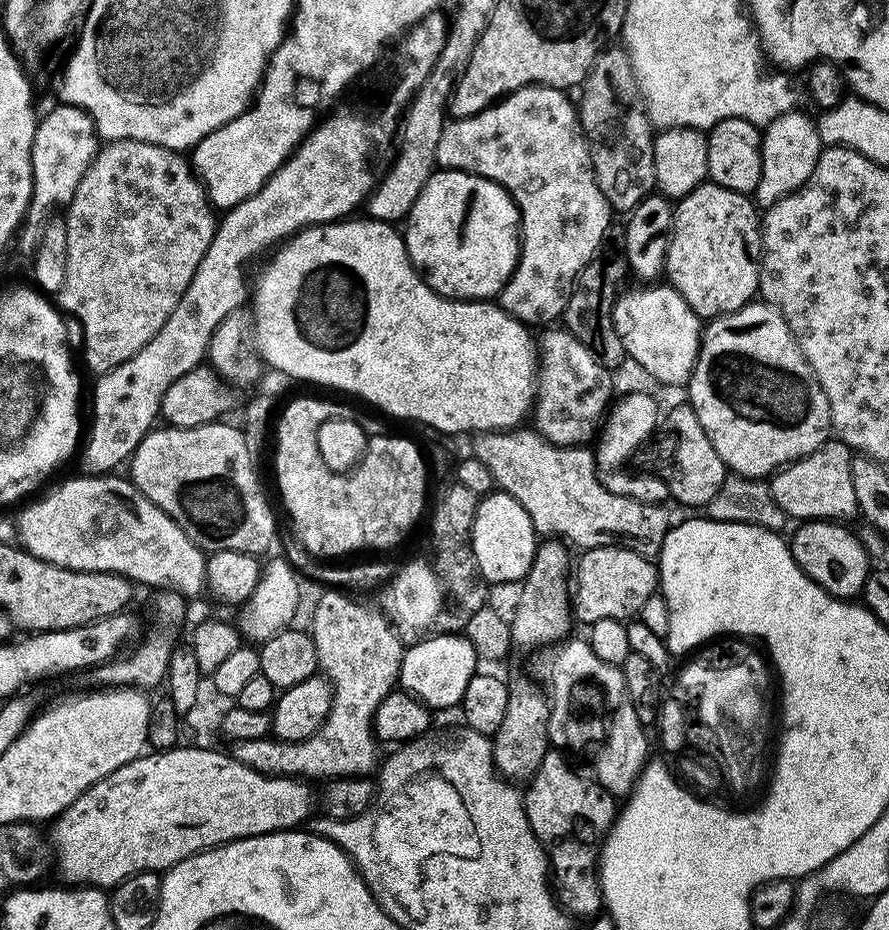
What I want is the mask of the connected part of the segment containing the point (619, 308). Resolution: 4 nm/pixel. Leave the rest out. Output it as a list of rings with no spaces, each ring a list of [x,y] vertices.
[[[667,283],[636,287],[640,288],[621,291],[612,315],[626,356],[637,361],[662,385],[687,385],[700,353],[701,317],[696,316],[682,294]]]

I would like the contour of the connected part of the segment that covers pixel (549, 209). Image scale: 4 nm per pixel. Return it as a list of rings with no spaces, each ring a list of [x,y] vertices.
[[[532,84],[470,118],[445,123],[442,138],[438,138],[436,162],[441,169],[472,172],[492,180],[506,189],[520,207],[520,257],[514,274],[500,291],[498,303],[502,310],[529,326],[551,325],[563,317],[580,271],[601,251],[604,235],[609,232],[614,219],[608,199],[602,190],[598,190],[594,178],[592,151],[588,149],[588,138],[580,124],[580,113],[573,97],[571,100],[568,96],[571,95],[565,89]]]

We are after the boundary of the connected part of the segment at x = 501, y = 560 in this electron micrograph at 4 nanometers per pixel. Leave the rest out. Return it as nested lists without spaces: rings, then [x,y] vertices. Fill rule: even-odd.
[[[489,491],[480,496],[480,505],[474,514],[470,549],[477,559],[476,569],[489,585],[523,581],[536,557],[538,533],[530,514],[509,492]]]

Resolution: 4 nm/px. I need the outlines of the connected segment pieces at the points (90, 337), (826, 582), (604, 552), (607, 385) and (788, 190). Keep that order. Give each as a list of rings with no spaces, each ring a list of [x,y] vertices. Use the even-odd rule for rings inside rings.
[[[142,140],[107,141],[101,147],[89,169],[86,170],[86,174],[82,176],[82,180],[78,182],[72,201],[66,207],[66,213],[68,216],[63,217],[66,226],[65,281],[62,282],[59,292],[55,293],[54,300],[61,313],[67,314],[69,317],[72,315],[80,323],[80,332],[84,335],[85,366],[92,371],[92,374],[103,374],[122,366],[122,362],[134,358],[134,354],[138,354],[138,350],[142,350],[142,346],[146,346],[150,342],[150,338],[154,338],[154,334],[158,334],[158,330],[162,330],[162,326],[166,326],[166,318],[170,318],[170,314],[174,314],[174,306],[178,306],[182,294],[190,286],[190,282],[194,278],[194,270],[198,270],[198,262],[202,262],[202,258],[214,238],[218,216],[189,157],[183,151]]]
[[[810,520],[799,525],[800,528],[793,536],[790,536],[790,547],[792,556],[798,562],[798,566],[806,573],[811,580],[819,587],[828,591],[831,596],[837,598],[856,598],[863,593],[864,583],[870,571],[870,557],[864,551],[864,545],[858,536],[847,532],[838,522],[829,522],[826,520]]]
[[[611,544],[610,546],[606,546],[605,548],[586,548],[583,549],[579,553],[580,561],[575,561],[574,564],[574,576],[576,572],[576,584],[574,580],[574,587],[570,592],[570,605],[573,610],[575,619],[577,621],[580,620],[584,623],[584,626],[591,626],[594,622],[598,622],[602,618],[614,618],[615,620],[629,621],[633,618],[639,617],[640,611],[642,610],[642,605],[646,602],[646,598],[650,598],[651,596],[657,595],[658,592],[658,568],[655,563],[649,557],[643,556],[642,554],[638,554],[633,550],[633,548],[625,548],[619,544]]]
[[[556,327],[548,330],[553,332],[546,333],[538,340],[538,391],[534,401],[534,428],[552,444],[559,444],[561,448],[575,448],[587,445],[588,439],[591,441],[597,435],[602,417],[609,410],[614,391],[609,369],[604,368],[596,355],[586,346],[582,346],[582,342],[578,342],[574,334],[570,334],[563,327]]]
[[[803,110],[787,112],[774,122],[763,125],[762,135],[762,178],[758,178],[758,186],[754,193],[754,200],[761,209],[774,206],[786,194],[794,194],[814,174],[814,166],[818,162],[822,151],[819,126]]]

